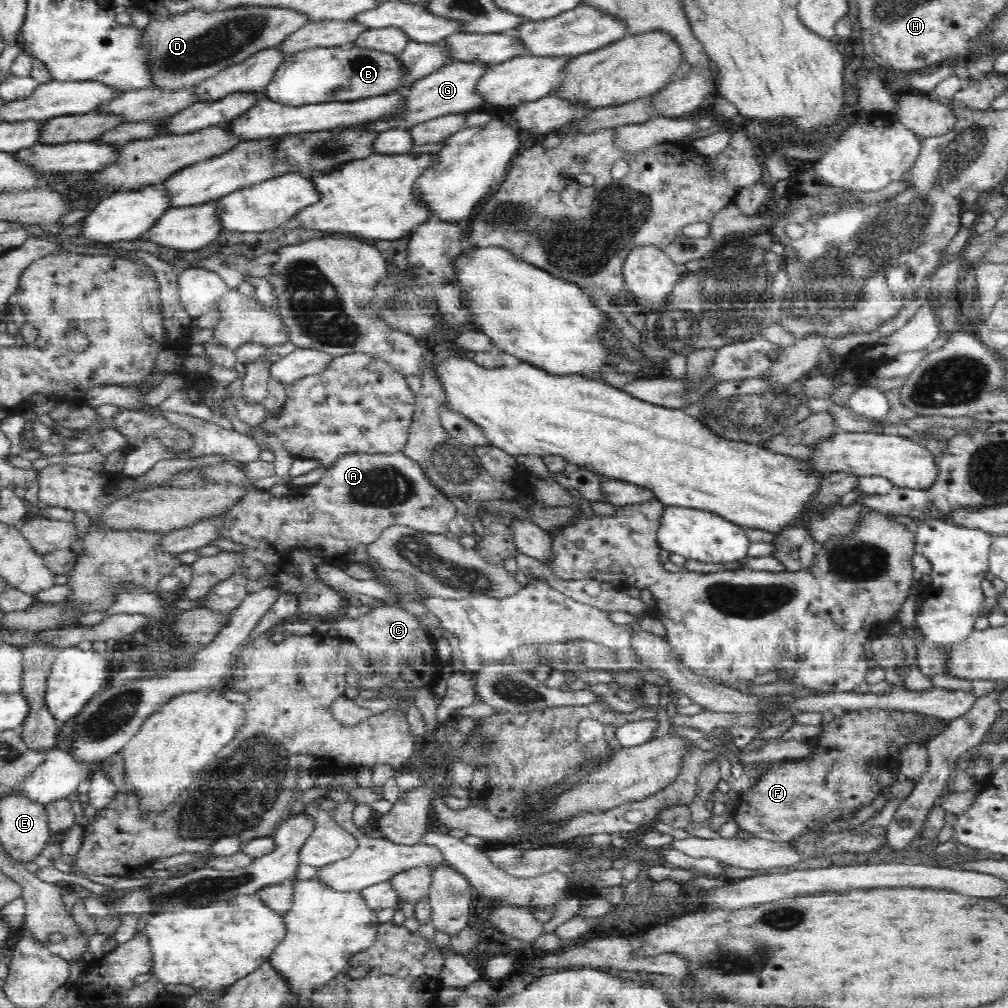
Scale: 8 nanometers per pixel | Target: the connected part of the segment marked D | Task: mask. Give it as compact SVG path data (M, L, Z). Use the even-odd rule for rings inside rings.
M240 9L216 14L194 12L186 14L184 18L174 18L170 21L150 21L149 25L141 29L137 48L142 52L143 65L150 79L151 89L160 92L180 92L180 90L191 90L201 82L208 81L209 78L221 73L222 70L242 64L264 50L274 49L285 37L306 23L305 18L289 10L280 9Z

